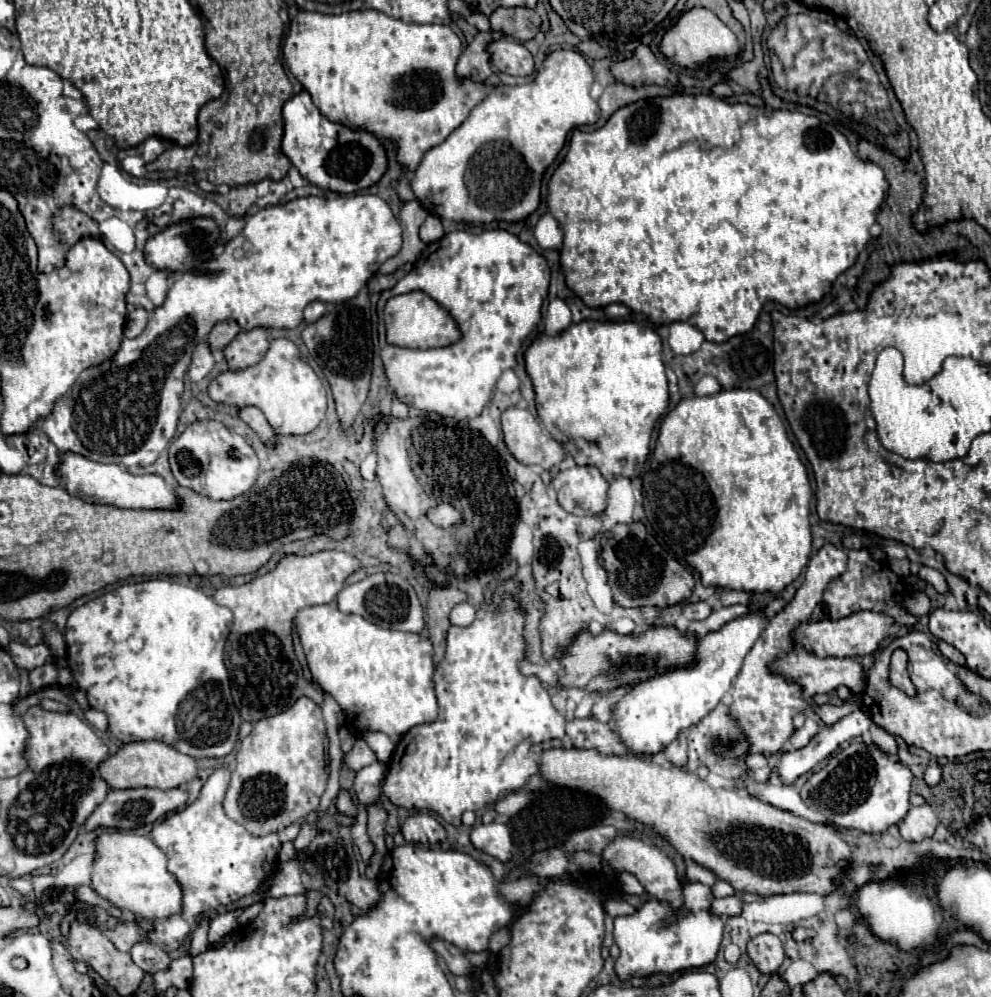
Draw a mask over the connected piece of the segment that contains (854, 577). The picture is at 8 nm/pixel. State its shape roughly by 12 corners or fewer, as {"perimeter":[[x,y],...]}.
{"perimeter":[[848,551],[848,569],[824,591],[830,619],[876,611],[896,625],[918,617],[904,607],[902,579]]}

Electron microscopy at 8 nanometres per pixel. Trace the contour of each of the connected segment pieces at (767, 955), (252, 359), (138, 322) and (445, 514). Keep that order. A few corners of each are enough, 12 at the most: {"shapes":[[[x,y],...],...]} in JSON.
{"shapes":[[[762,933],[748,941],[748,957],[760,973],[774,975],[784,945]],[[264,327],[238,333],[224,349],[230,369],[256,365],[268,351]],[[132,309],[124,337],[138,337],[148,323],[148,311]],[[440,503],[428,517],[438,527],[450,527],[462,519],[452,505]]]}

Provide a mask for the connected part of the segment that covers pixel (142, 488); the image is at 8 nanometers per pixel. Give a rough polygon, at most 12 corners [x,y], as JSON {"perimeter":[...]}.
{"perimeter":[[64,455],[70,495],[120,509],[178,509],[160,475]]}

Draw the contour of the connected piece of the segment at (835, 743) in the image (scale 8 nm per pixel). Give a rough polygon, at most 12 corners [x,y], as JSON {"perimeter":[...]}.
{"perimeter":[[866,713],[822,727],[806,747],[784,753],[776,771],[792,783],[842,743],[866,733]]}

